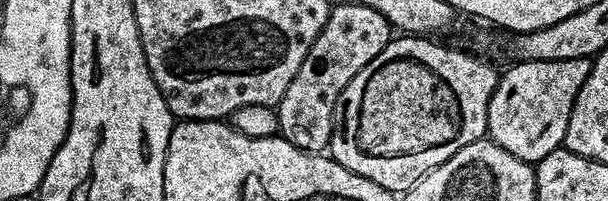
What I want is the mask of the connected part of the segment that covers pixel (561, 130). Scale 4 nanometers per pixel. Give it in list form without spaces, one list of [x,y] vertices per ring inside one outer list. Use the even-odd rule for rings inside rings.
[[[521,60],[513,65],[505,72],[503,69],[496,81],[488,107],[486,136],[502,146],[502,150],[510,150],[514,158],[522,158],[534,166],[546,158],[546,154],[563,145],[572,107],[578,98],[578,90],[582,90],[582,82],[586,82],[590,74],[592,60]]]

